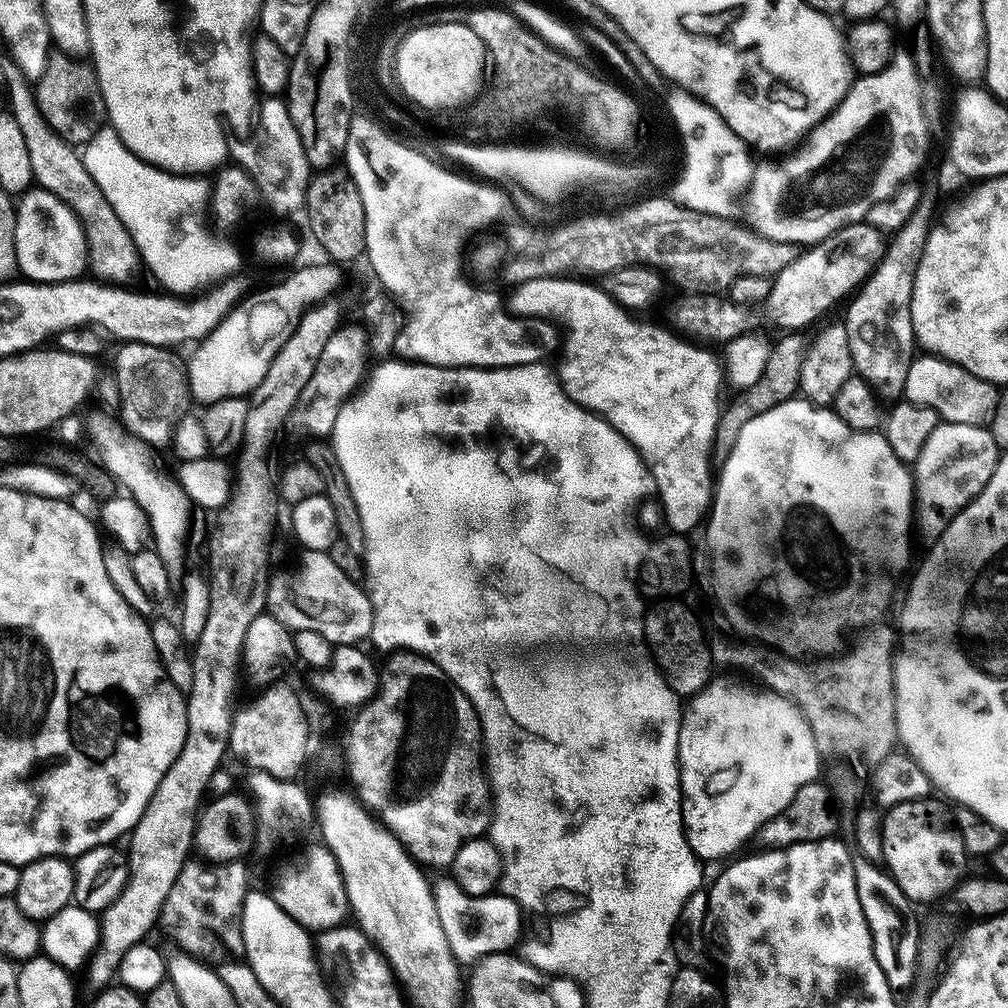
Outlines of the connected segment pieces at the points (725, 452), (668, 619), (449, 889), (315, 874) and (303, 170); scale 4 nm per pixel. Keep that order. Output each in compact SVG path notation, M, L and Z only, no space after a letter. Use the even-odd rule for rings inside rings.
M784 334L780 341L771 345L766 362L766 370L758 382L749 388L741 388L735 393L736 401L732 405L725 407L720 413L720 421L716 424L716 442L712 446L713 457L722 462L730 454L742 426L750 422L760 412L765 412L768 408L778 406L782 402L793 399L797 395L800 386L800 371L804 361L804 349L806 340L800 334Z
M668 604L649 607L644 617L644 638L648 651L656 661L656 667L660 669L664 680L677 697L691 698L713 679L712 652L708 649L704 632L690 609L680 608L675 612Z
M440 874L437 880L431 881L434 910L438 910L438 922L442 922L442 934L446 934L446 942L450 942L452 956L464 966L471 966L482 956L495 952L507 952L515 949L521 939L520 916L522 909L509 896L489 894L487 896L471 896L458 886L451 875Z
M323 844L308 847L276 874L270 895L292 920L309 930L323 930L341 925L349 915L348 895L337 860Z
M268 98L263 102L265 104L261 103L258 108L261 136L257 140L248 140L245 144L233 143L230 156L251 176L257 193L262 200L264 196L265 202L274 211L299 213L304 207L308 181L312 179L314 169L308 165L306 150L302 150L302 138L298 138L298 130L294 130L287 103L280 98Z

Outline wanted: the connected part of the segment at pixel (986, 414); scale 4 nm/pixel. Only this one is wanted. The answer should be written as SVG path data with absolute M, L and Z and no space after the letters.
M920 354L909 366L902 396L909 404L924 404L934 409L941 421L984 426L991 421L1000 394L997 385L970 374L962 366L941 360L938 356Z

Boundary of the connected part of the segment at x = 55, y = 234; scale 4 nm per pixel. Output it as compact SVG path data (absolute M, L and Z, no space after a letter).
M39 186L29 188L16 204L14 246L19 275L28 282L61 284L81 279L88 268L88 243L80 219L66 202Z

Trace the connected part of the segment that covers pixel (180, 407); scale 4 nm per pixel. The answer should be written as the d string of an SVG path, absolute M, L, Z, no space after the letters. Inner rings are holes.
M124 342L116 352L116 389L120 395L118 416L125 428L138 440L145 440L156 448L167 449L172 443L174 422L189 411L190 393L188 391L188 374L183 363L176 361L175 351L159 348L153 344L134 344Z

